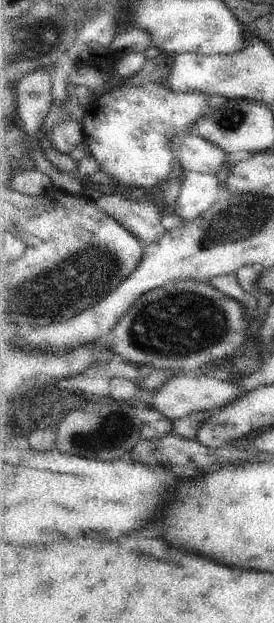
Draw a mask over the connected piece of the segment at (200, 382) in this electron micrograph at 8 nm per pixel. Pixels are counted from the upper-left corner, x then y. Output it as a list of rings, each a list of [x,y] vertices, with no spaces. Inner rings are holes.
[[[182,373],[156,390],[152,402],[148,406],[160,412],[162,416],[177,421],[198,412],[210,412],[212,410],[217,413],[226,408],[228,404],[234,404],[241,397],[242,388],[236,382],[226,382],[220,378],[214,378],[214,376],[206,376],[206,374],[197,376],[196,374]]]

